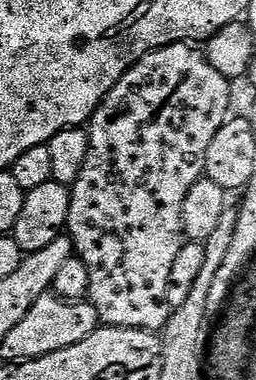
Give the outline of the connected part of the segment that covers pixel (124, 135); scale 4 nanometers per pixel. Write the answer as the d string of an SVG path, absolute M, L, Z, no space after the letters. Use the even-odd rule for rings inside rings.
M176 42L153 50L143 60L139 60L129 71L121 77L119 84L111 88L111 92L99 104L87 123L89 131L89 151L87 164L83 164L83 172L79 172L79 180L71 188L69 196L69 220L67 223L67 236L73 242L73 252L76 257L87 264L87 273L91 276L91 288L87 301L93 305L98 319L104 325L118 326L119 328L135 328L136 330L164 331L169 322L171 313L169 305L165 302L167 296L167 280L171 277L171 268L175 264L175 256L179 256L185 238L183 228L183 200L187 200L187 192L195 188L195 184L205 177L207 164L207 147L211 140L215 140L215 132L223 128L223 124L231 117L229 105L233 102L233 94L229 91L230 79L219 76L215 68L205 59L204 53L196 45L188 42Z

